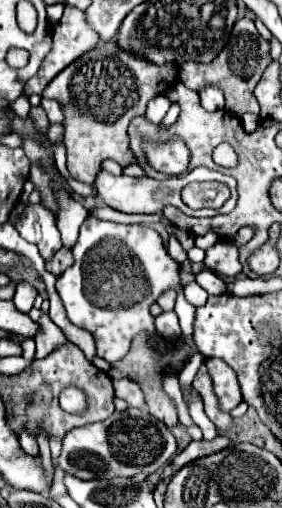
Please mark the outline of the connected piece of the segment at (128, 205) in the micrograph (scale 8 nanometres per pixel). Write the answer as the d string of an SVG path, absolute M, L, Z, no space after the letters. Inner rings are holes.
M196 167L194 171L186 173L186 175L176 175L176 177L168 177L164 181L158 181L158 179L152 179L152 177L126 177L126 175L120 175L120 177L112 177L110 173L102 171L98 175L98 181L94 183L98 195L104 199L106 205L110 205L112 209L118 209L122 213L162 213L162 209L166 205L174 205L178 207L180 211L184 211L186 215L192 215L192 217L214 217L218 213L230 213L236 203L238 203L238 191L236 191L236 179L230 177L230 175L224 175L220 171L214 171L214 169L208 169L208 167ZM190 181L224 181L230 191L232 191L232 197L220 207L220 211L216 209L190 209L188 205L184 205L182 197L180 197L180 191L190 183Z

